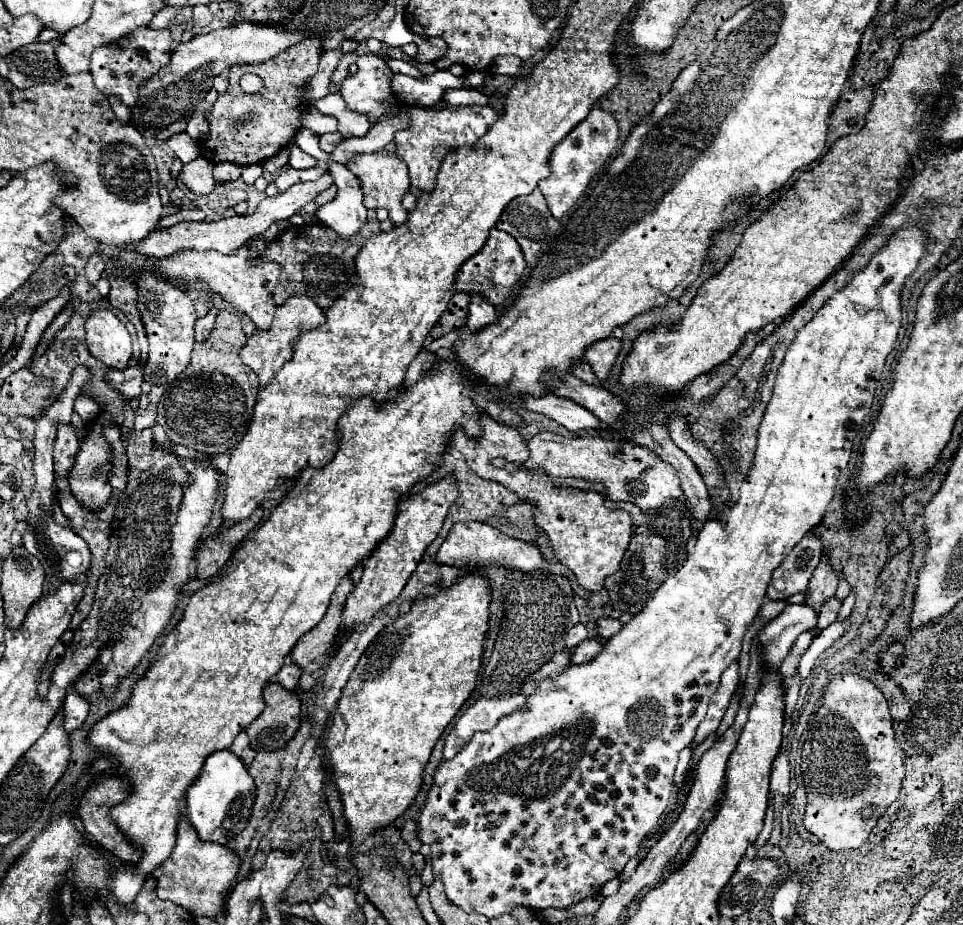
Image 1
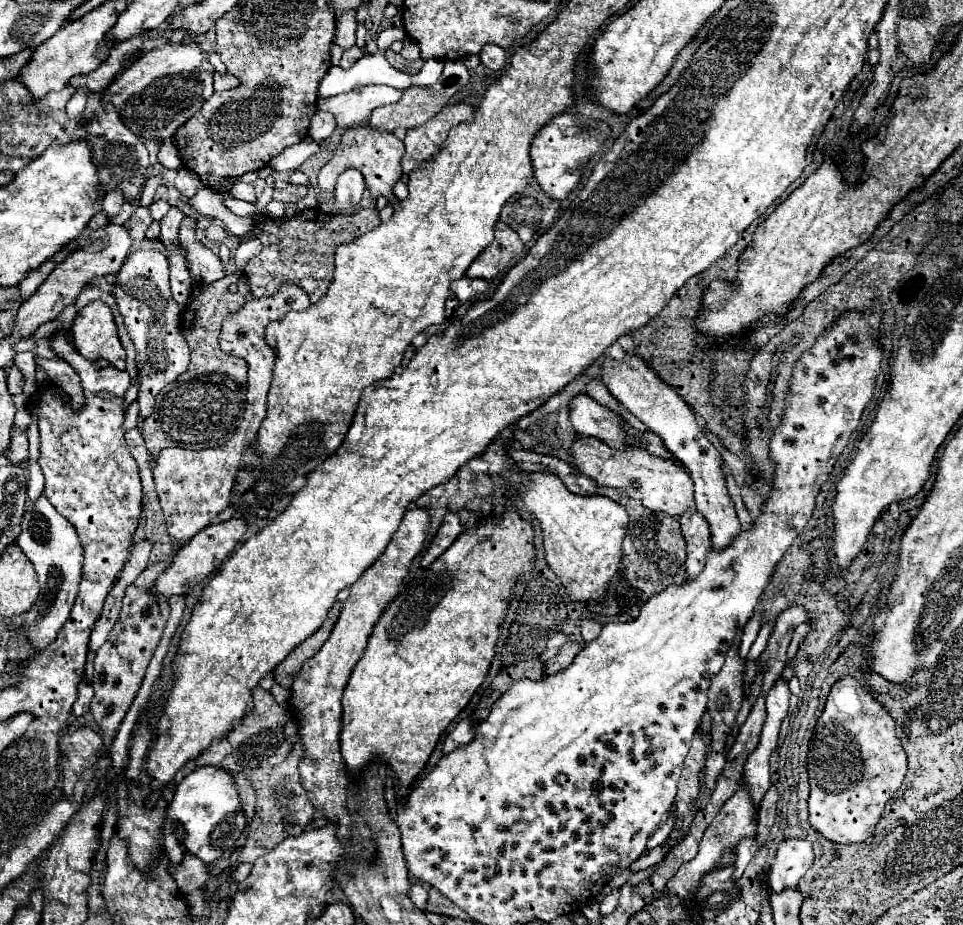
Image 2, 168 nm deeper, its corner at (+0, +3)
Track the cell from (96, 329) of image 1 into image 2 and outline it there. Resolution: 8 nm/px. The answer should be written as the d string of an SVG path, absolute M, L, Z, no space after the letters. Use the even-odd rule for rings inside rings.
M89 302L73 322L73 340L81 356L89 360L107 360L117 370L125 370L125 348L117 334L111 308L101 302Z

